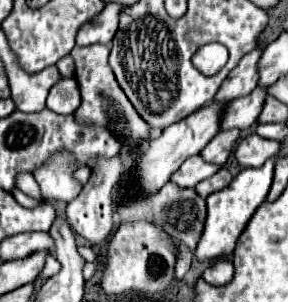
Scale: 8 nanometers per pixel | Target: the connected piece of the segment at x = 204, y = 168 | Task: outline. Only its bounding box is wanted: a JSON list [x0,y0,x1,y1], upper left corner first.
[171,155,221,187]

